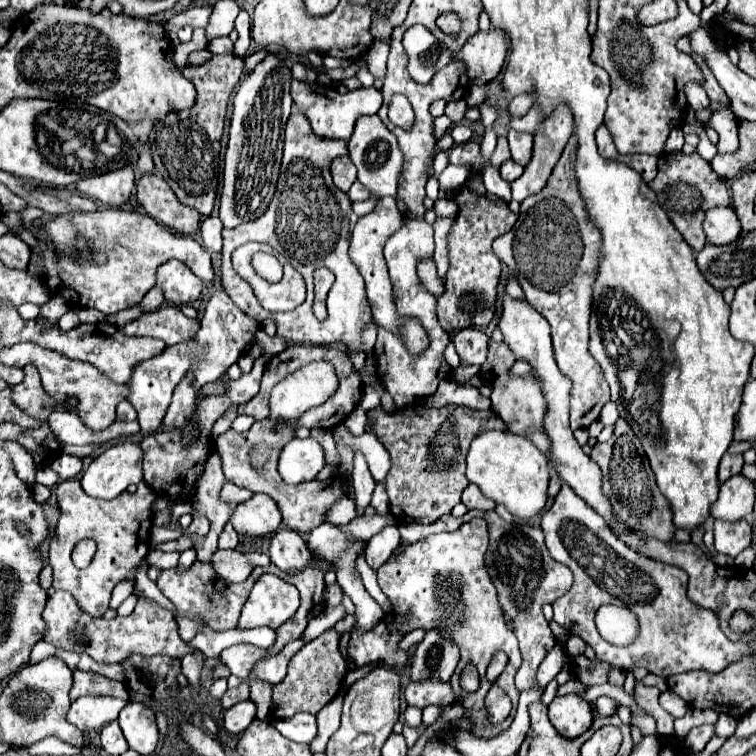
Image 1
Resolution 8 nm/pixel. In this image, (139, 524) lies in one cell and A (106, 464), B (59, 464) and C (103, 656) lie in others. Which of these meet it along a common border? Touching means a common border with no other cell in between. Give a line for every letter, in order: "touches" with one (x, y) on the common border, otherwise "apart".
A: touches (98, 497)
B: touches (67, 478)
C: touches (77, 604)

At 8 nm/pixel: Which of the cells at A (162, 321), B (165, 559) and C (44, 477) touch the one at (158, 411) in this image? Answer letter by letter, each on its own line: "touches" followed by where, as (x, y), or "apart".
A: touches (180, 342)
B: apart
C: apart

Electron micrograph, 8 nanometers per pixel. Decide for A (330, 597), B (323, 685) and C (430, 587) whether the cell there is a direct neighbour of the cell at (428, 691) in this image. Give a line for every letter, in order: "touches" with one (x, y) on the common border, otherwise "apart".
A: apart
B: apart
C: touches (452, 691)

